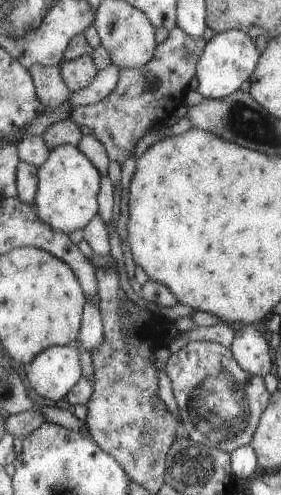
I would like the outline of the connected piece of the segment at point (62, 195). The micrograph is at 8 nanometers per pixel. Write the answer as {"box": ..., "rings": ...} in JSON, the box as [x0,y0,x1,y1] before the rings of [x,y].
{"box":[34,144,101,236],"rings":[[[63,144],[49,150],[45,161],[36,168],[36,178],[34,206],[38,218],[52,230],[68,236],[73,230],[83,229],[98,212],[97,197],[101,189],[101,177],[76,146]]]}

